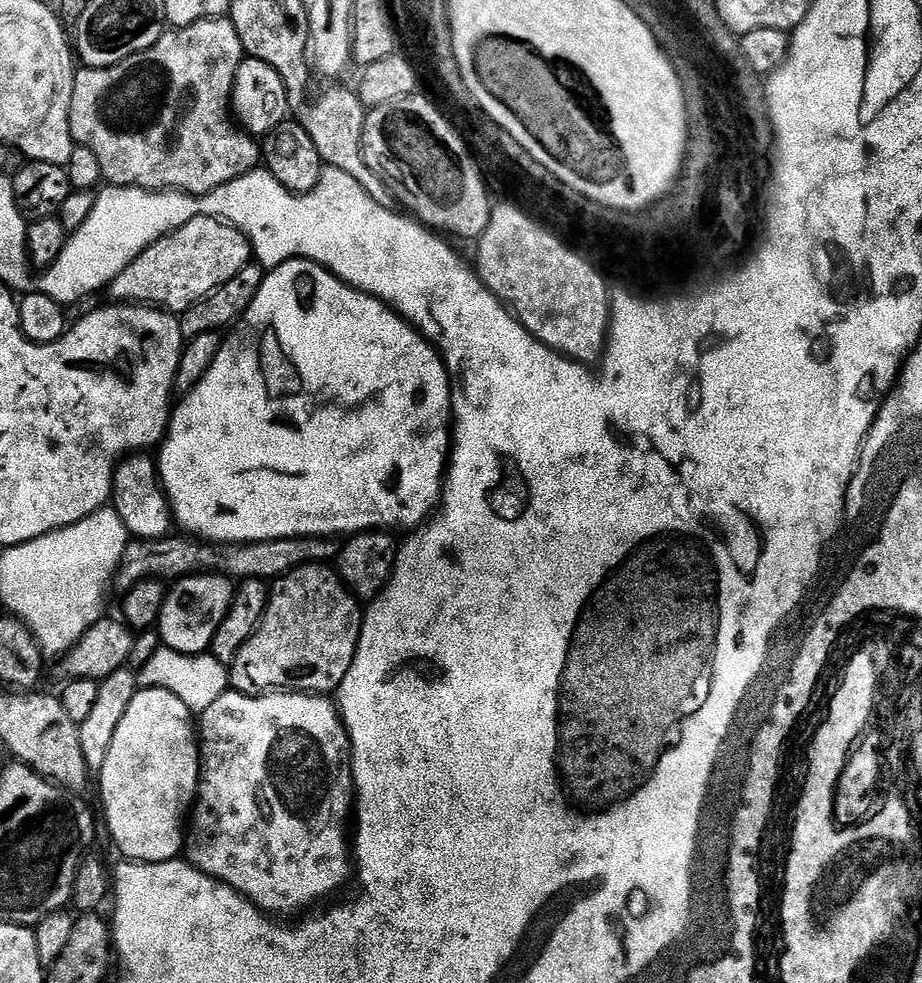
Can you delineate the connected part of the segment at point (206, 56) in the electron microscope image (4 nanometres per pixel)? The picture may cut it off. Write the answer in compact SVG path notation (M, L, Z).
M217 18L194 22L185 28L166 30L146 50L105 68L81 67L74 78L74 94L70 98L70 130L73 141L79 147L90 150L98 158L102 166L104 180L109 185L118 188L147 188L149 190L171 190L173 192L188 192L191 196L205 196L220 188L223 184L234 182L248 172L255 172L262 164L262 148L249 133L240 127L234 119L232 110L232 87L238 74L238 66L246 59L242 46L242 38L238 38L238 30L234 30L231 19Z

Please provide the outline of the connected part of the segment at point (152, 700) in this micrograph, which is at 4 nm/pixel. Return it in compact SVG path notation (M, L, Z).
M141 687L134 702L126 710L106 762L98 773L100 800L104 803L104 820L114 843L120 847L121 857L142 864L161 864L177 859L181 855L186 839L185 829L180 828L180 816L187 817L196 803L196 792L200 789L200 746L194 713L170 690Z

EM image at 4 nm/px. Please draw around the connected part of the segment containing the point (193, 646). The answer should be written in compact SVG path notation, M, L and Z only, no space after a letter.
M219 574L185 576L175 581L168 588L168 597L160 611L158 631L163 647L191 656L207 653L214 634L218 634L218 626L222 626L222 618L226 618L226 610L230 610L233 591L233 581Z

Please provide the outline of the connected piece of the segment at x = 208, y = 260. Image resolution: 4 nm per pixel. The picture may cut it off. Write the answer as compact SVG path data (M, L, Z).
M199 216L142 250L138 258L112 280L111 299L121 304L155 306L179 314L230 282L238 270L253 260L252 244L242 230L215 216Z

